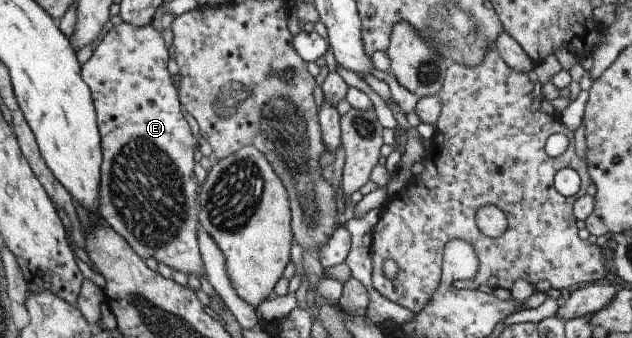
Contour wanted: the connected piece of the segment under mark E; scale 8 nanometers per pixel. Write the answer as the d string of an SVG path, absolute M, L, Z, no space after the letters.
M131 24L113 25L95 44L91 58L87 60L81 67L83 80L91 89L93 104L96 110L96 121L101 135L101 152L103 162L101 164L101 174L99 178L99 217L104 224L109 225L117 234L120 234L129 246L144 260L147 258L155 258L158 263L167 264L171 270L184 272L187 276L206 277L205 266L201 260L201 252L199 250L199 242L197 240L199 224L199 188L197 178L193 172L195 154L195 136L191 133L191 128L183 116L182 104L178 97L178 88L173 85L172 76L169 73L167 65L169 62L169 49L163 40L163 35L159 34L152 24L143 26L143 28L133 28Z

